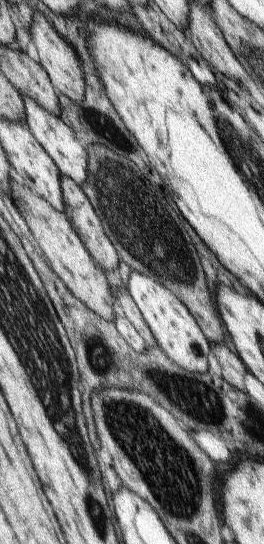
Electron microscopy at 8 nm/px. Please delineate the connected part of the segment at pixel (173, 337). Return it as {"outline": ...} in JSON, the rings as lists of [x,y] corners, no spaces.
{"outline":[[[132,271],[129,277],[128,288],[136,306],[143,314],[146,324],[152,331],[152,336],[157,342],[158,348],[162,349],[166,356],[170,357],[180,368],[196,374],[208,372],[208,340],[202,334],[196,319],[186,305],[161,281],[146,276],[138,271]]]}

